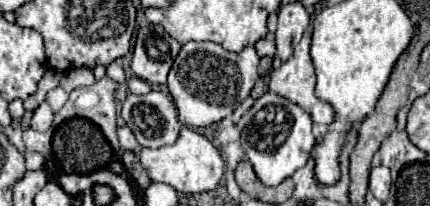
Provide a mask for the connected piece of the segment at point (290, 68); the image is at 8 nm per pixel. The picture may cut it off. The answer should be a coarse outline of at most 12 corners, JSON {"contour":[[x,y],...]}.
{"contour":[[306,30],[292,60],[270,72],[270,90],[332,124],[332,104],[314,94],[316,70]]}

